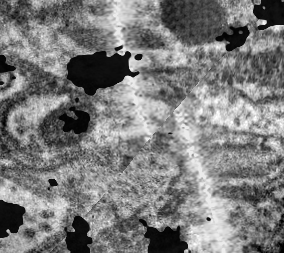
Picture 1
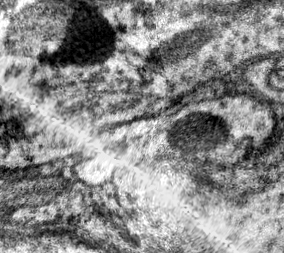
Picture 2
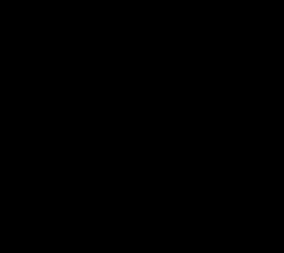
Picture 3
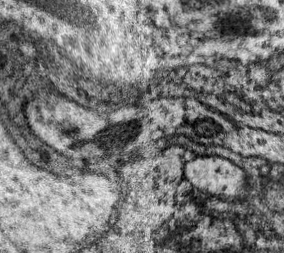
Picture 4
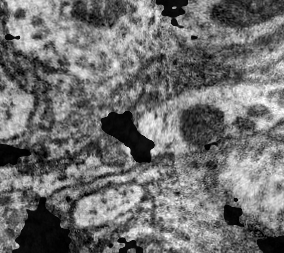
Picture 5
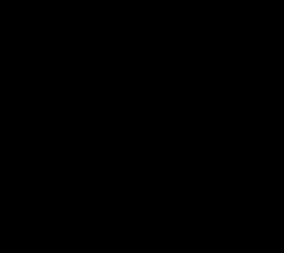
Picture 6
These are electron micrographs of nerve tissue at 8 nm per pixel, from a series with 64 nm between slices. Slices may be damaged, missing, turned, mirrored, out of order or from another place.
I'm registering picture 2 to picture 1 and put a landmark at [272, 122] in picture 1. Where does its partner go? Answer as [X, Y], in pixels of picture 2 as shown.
[25, 152]

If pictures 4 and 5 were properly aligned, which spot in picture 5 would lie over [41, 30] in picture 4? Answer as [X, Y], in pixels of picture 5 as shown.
[275, 32]

